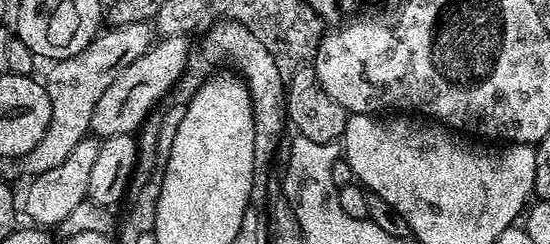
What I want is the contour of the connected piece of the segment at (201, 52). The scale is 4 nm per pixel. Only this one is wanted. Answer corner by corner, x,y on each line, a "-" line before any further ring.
229,16
211,22
205,27
206,32
202,38
191,45
188,51
188,64
197,66
199,63
208,70
215,64
222,63
227,57
237,62
237,69
241,74
251,96
252,117
255,128
255,156
257,168
255,178
252,180
251,198
249,204
255,207
256,212
264,212
267,209
267,178
270,165
273,163
277,145
284,137
287,125
286,96
287,83
280,75
278,64
270,55
270,50
262,45
254,34
246,26

